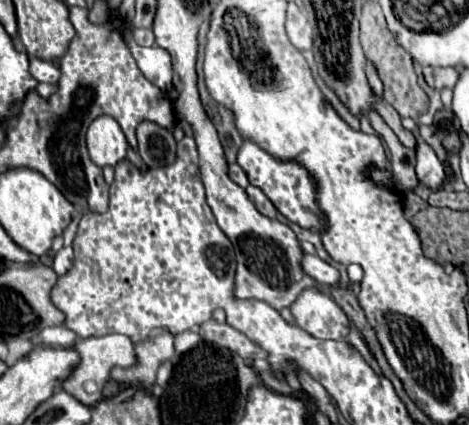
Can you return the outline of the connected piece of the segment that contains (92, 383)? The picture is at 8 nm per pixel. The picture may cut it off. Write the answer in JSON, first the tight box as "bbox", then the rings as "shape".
{"bbox":[63,334,137,406],"shape":[[[107,334],[99,338],[87,338],[79,344],[75,344],[77,352],[81,352],[81,368],[73,372],[73,376],[63,384],[63,388],[77,396],[85,406],[95,406],[103,400],[103,388],[111,380],[111,370],[115,366],[119,368],[131,368],[137,364],[137,354],[135,354],[135,344],[131,342],[129,336],[123,334]]]}

